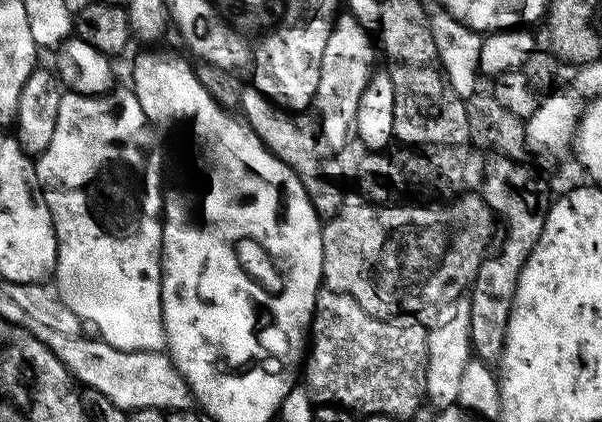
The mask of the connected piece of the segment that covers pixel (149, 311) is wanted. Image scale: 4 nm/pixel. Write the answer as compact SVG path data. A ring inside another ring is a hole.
M115 87L105 96L74 96L68 107L58 116L58 134L52 138L48 150L37 157L38 183L46 197L46 204L54 219L58 239L58 271L56 291L63 302L87 325L95 328L101 339L122 351L161 352L166 348L166 327L162 321L162 218L164 215L164 156L156 146L156 136L146 123L144 110L129 87Z

